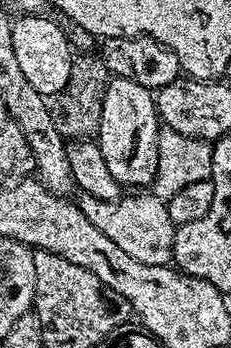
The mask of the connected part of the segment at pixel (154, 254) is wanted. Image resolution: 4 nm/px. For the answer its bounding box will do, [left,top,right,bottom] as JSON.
[77,194,175,266]

